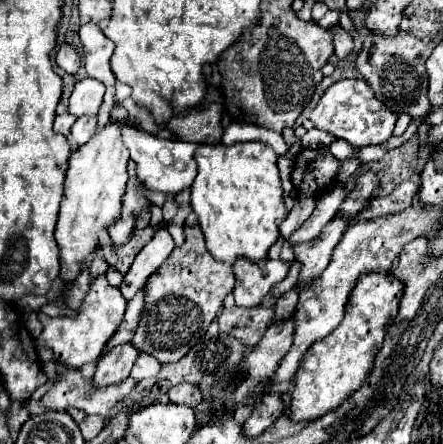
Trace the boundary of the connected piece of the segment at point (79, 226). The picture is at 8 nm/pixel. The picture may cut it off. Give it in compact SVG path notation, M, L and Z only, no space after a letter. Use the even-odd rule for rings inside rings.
M119 120L117 124L105 126L97 132L91 142L79 146L67 168L65 180L65 198L59 210L59 222L55 230L57 244L61 248L61 282L71 284L77 280L83 268L91 262L93 254L101 248L99 232L107 232L119 218L123 210L123 196L127 188L127 148L119 138L119 124L133 124L133 120Z

